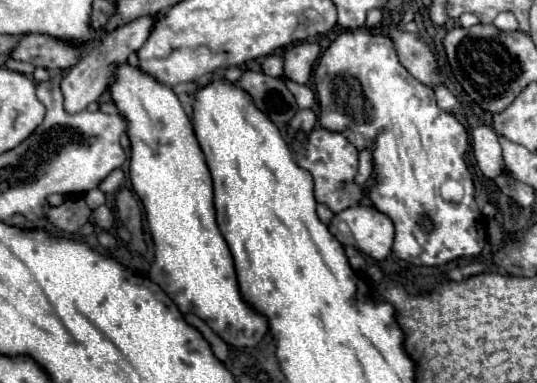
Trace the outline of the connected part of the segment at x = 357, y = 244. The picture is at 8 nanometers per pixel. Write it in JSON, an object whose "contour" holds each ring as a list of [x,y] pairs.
{"contour":[[[364,205],[338,213],[328,229],[342,245],[352,245],[374,261],[384,261],[394,241],[392,221],[384,213]]]}

